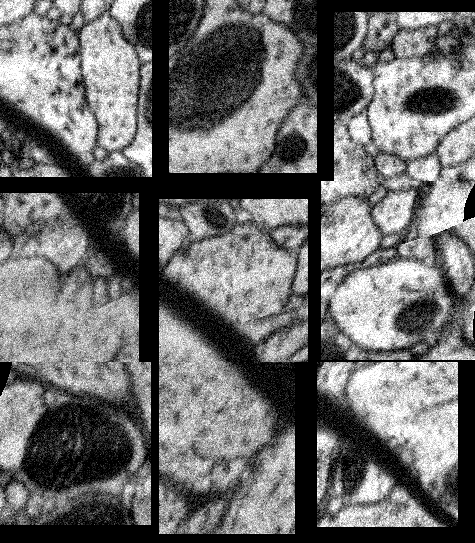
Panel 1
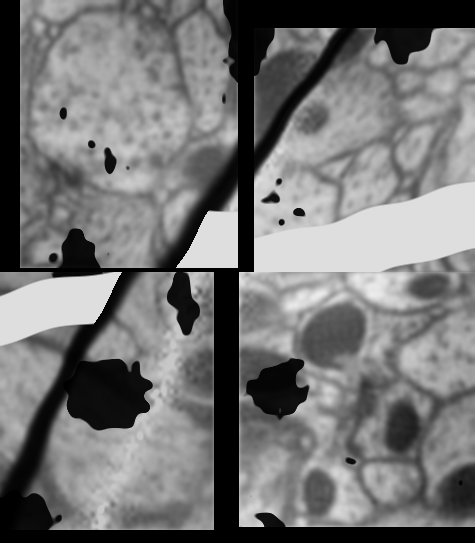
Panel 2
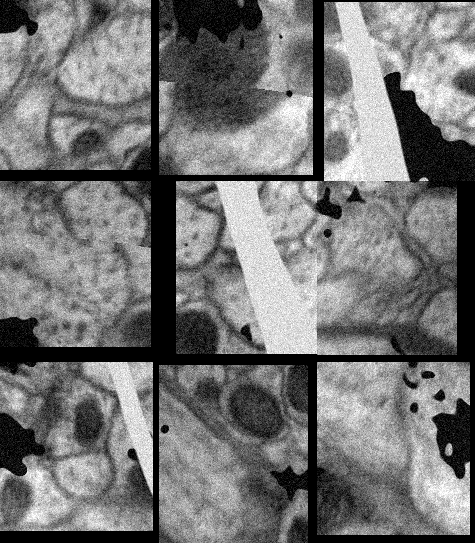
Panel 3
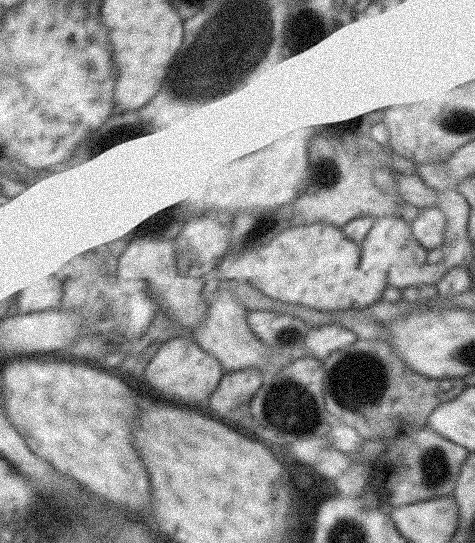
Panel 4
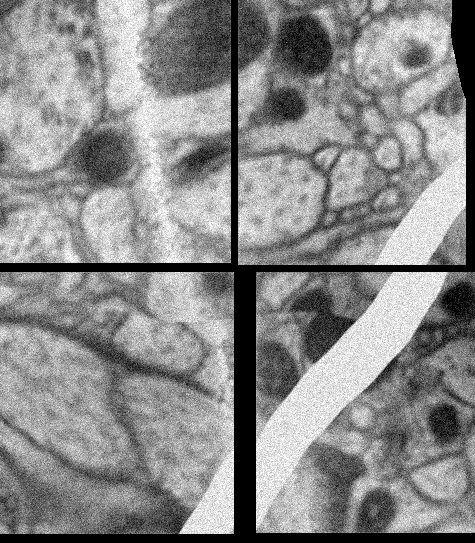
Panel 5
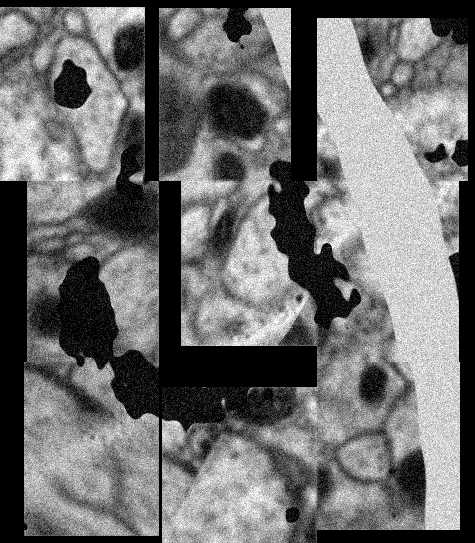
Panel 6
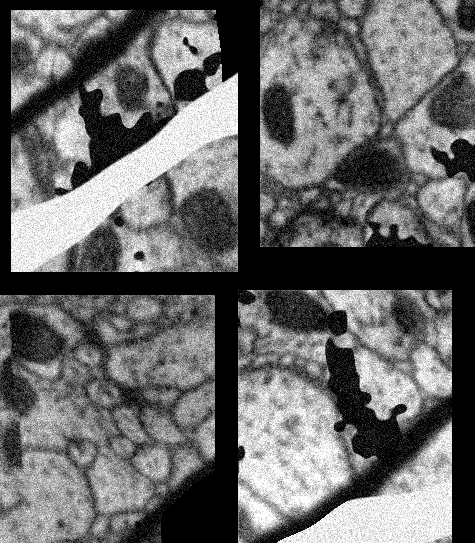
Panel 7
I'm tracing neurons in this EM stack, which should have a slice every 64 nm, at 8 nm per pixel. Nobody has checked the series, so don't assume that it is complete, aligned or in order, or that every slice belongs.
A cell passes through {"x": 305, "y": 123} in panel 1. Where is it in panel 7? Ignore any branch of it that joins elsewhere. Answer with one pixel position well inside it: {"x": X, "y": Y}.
{"x": 28, "y": 409}

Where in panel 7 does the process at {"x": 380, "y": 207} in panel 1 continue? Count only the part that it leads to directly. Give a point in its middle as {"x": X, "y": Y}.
{"x": 153, "y": 462}

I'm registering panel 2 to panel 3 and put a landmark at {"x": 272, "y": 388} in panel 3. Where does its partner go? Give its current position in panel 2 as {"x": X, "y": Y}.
{"x": 280, "y": 347}

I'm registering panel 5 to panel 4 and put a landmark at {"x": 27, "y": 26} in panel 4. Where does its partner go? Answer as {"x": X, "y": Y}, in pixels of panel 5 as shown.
{"x": 32, "y": 12}

